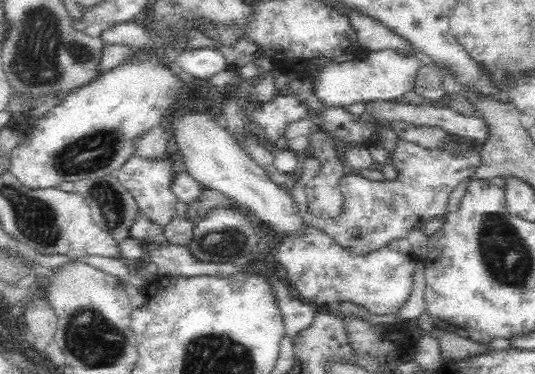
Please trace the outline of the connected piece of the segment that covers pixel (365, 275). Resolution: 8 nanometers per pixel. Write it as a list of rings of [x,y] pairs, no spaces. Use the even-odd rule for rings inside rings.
[[[300,224],[294,232],[286,234],[282,244],[278,244],[272,252],[278,260],[278,268],[282,270],[286,284],[292,286],[298,298],[314,304],[318,312],[338,316],[342,302],[364,306],[370,314],[396,314],[410,298],[414,288],[412,276],[420,262],[408,244],[408,238],[404,236],[392,238],[370,254],[352,256],[324,230],[310,224]]]

